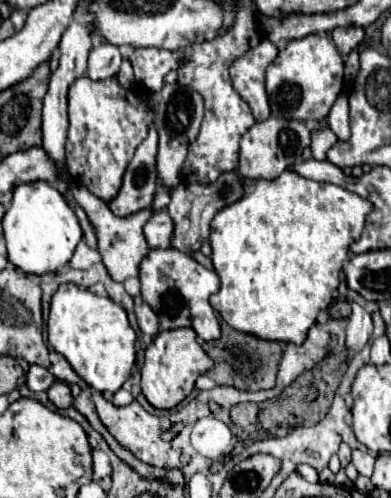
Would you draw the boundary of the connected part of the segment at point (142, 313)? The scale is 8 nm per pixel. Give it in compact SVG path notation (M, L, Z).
M141 295L135 297L135 315L137 315L137 321L139 321L139 329L141 329L145 335L155 337L155 335L159 333L159 319L157 319L157 315L153 313L153 309L143 301Z

